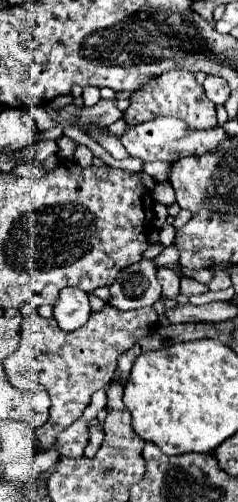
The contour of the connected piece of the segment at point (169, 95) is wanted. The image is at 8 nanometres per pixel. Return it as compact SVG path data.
M172 69L170 73L162 73L150 79L140 91L134 91L130 97L130 107L122 115L122 121L126 121L128 127L134 127L158 115L174 115L182 119L186 125L190 125L190 129L198 131L216 127L216 105L206 97L202 85L196 83L194 73L186 69Z

